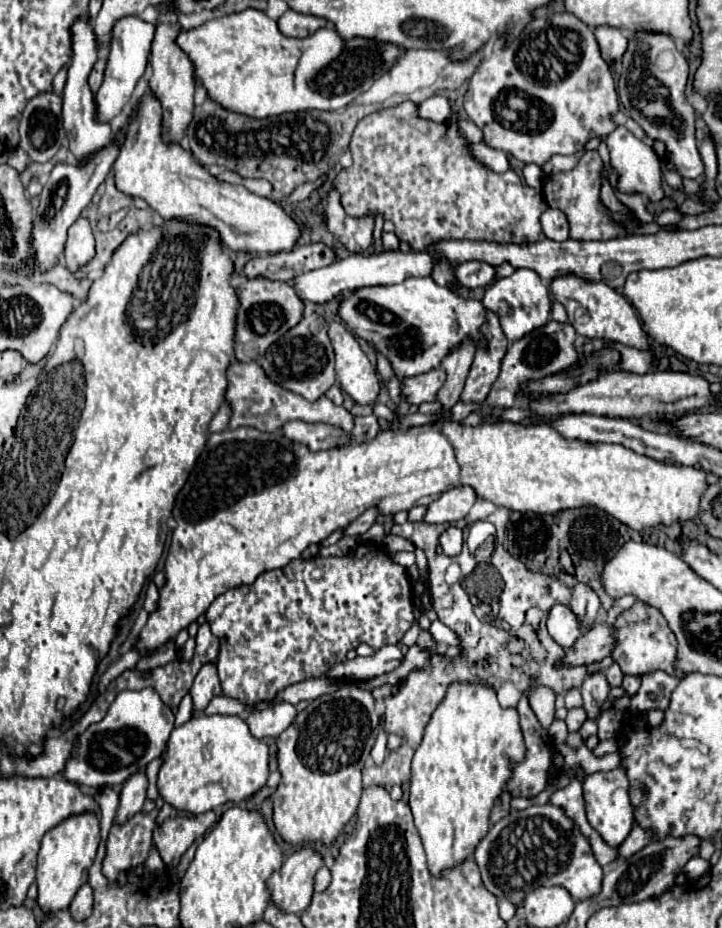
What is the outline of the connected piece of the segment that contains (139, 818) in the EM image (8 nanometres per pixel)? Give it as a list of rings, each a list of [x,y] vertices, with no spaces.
[[[156,811],[134,815],[124,827],[112,827],[106,843],[106,859],[102,873],[114,881],[120,871],[136,867],[146,861],[152,847],[152,829],[156,823]]]

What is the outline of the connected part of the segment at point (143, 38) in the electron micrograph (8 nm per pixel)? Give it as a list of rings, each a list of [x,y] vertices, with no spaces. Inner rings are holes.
[[[136,15],[122,17],[114,23],[112,33],[110,33],[110,55],[108,55],[108,63],[106,63],[104,83],[96,93],[98,117],[102,117],[102,121],[108,123],[130,101],[130,95],[132,95],[138,79],[142,77],[146,65],[148,65],[152,41],[154,41],[154,31],[156,31],[156,27],[152,23],[148,23]]]

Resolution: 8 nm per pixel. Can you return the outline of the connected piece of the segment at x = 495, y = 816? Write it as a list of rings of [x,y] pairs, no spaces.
[[[504,795],[502,801],[500,801],[500,805],[496,805],[492,809],[492,813],[490,813],[490,825],[494,825],[496,821],[500,821],[502,817],[506,817],[510,813],[510,799],[512,799],[510,795]]]

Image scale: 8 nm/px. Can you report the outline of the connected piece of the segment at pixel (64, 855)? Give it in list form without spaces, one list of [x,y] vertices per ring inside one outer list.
[[[80,813],[64,819],[60,825],[50,829],[42,839],[38,851],[38,903],[44,911],[60,911],[70,905],[74,893],[82,883],[86,883],[86,873],[96,859],[100,845],[100,817],[96,813]]]

